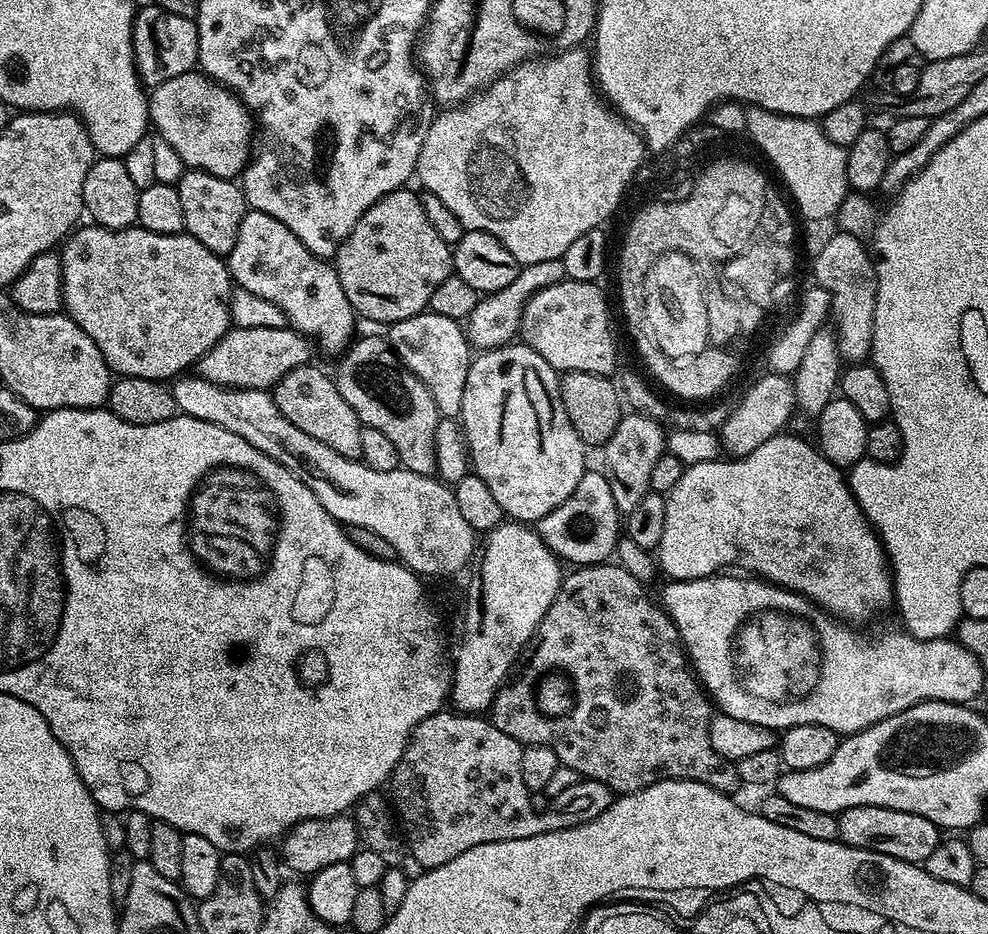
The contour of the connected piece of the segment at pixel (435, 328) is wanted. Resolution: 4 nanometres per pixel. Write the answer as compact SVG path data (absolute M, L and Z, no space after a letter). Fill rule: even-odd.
M425 310L414 314L414 318L402 318L402 322L391 325L387 329L386 339L400 356L400 361L428 387L441 417L459 417L462 410L462 394L466 391L466 374L474 359L474 349L468 342L465 325L454 318L442 318L442 314Z

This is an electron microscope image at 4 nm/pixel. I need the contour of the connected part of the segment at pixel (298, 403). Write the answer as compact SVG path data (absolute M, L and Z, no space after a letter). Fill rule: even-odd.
M312 362L303 364L294 370L290 370L290 374L283 376L275 388L271 389L274 402L278 406L278 410L282 410L282 414L286 414L286 418L290 418L290 422L294 422L294 426L298 426L298 430L303 430L304 433L310 434L310 438L322 442L325 446L330 446L330 450L342 454L342 458L360 460L362 454L362 425L358 414L354 414L354 410L350 410L346 398L342 398L342 394L338 394L335 379L329 373L327 376L322 369L315 368L314 365L315 363Z

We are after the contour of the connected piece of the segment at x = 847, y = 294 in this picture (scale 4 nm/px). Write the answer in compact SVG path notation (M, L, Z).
M838 230L831 240L823 247L812 261L812 278L815 283L825 288L832 295L831 315L836 316L834 331L840 347L841 357L848 362L863 361L870 353L872 346L872 331L874 330L874 302L876 301L876 270L870 259L867 247L859 241L855 233Z

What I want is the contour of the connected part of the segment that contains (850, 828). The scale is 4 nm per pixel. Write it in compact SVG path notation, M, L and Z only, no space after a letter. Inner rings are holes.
M854 806L839 813L836 821L841 844L890 854L890 858L898 858L911 864L923 865L924 860L930 858L934 846L938 846L942 839L941 829L934 822L930 822L930 818L922 818L922 814L910 814L906 810L890 810L882 806Z

